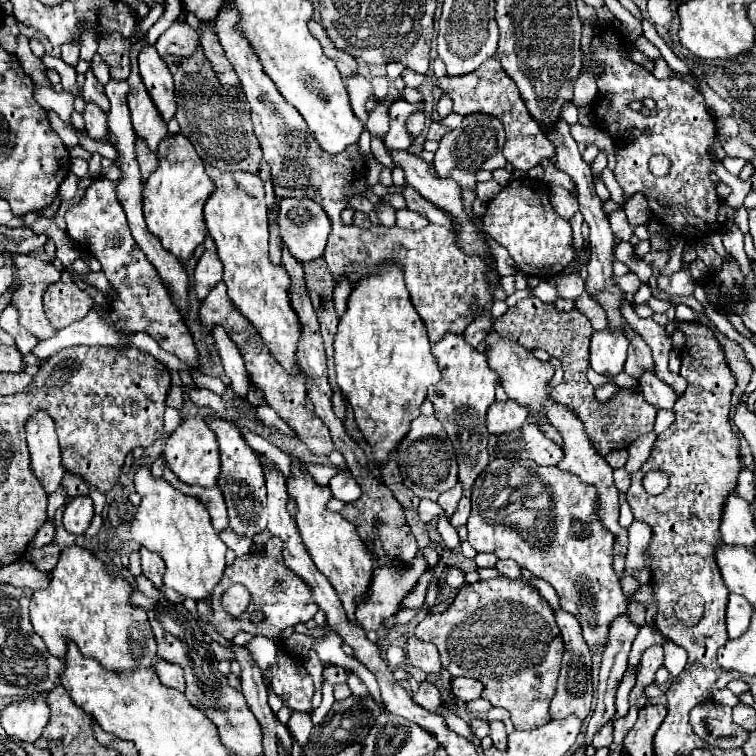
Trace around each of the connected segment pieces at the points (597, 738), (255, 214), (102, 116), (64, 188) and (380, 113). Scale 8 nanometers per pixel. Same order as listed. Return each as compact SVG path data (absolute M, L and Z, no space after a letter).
M606 723L606 725L600 727L600 731L594 735L592 745L594 745L596 749L600 749L600 747L608 747L610 743L612 743L612 723Z
M206 167L206 173L214 181L216 189L204 205L204 219L208 233L216 245L216 253L224 265L224 283L228 297L238 311L256 327L258 335L270 347L270 353L292 373L298 373L296 345L300 337L298 317L290 307L288 297L288 273L272 265L269 259L269 222L264 203L264 183L254 173L244 171L220 171Z
M86 103L84 123L86 123L86 133L88 133L92 139L102 139L102 137L108 133L106 113L104 113L100 107L96 107L94 103Z
M70 172L60 185L60 199L62 199L62 203L66 203L66 201L74 199L74 195L76 195L77 190L78 177Z
M378 105L374 107L374 111L370 111L368 115L368 129L370 129L370 135L378 135L384 139L386 131L390 127L390 117L388 117L388 107L384 105Z

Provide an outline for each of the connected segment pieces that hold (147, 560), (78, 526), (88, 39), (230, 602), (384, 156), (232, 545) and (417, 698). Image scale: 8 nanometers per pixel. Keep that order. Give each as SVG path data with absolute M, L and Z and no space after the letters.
M144 547L140 549L140 555L142 555L142 575L146 575L154 587L162 587L162 575L164 575L162 557Z
M76 497L66 505L62 525L66 531L70 531L74 535L82 535L90 527L92 517L94 517L92 499L90 497Z
M88 31L82 35L82 47L80 47L80 59L84 61L92 61L92 57L96 55L96 49L98 49L98 37Z
M232 585L222 597L222 603L224 603L226 611L230 611L230 615L234 615L234 617L236 615L240 617L244 613L248 601L250 601L250 595L248 595L244 585Z
M378 138L371 140L371 152L380 163L393 170L394 166L391 157L388 155L383 142Z
M230 527L224 529L224 531L220 531L220 539L226 543L228 549L232 549L232 551L236 553L236 557L246 555L246 553L250 551L250 547L252 547L252 539L246 539L246 537L242 537L242 535L234 535L234 533L230 531Z
M428 681L420 683L418 691L412 693L412 699L414 699L414 703L418 703L420 707L424 707L428 711L436 711L438 705L440 705L440 693L438 693L438 689L432 683L428 683Z

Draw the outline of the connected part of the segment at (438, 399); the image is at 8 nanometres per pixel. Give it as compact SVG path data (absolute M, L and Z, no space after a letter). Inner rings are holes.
M446 333L444 339L432 345L432 355L438 361L442 379L428 389L428 399L434 403L434 415L444 425L458 459L458 483L462 489L472 489L478 475L488 467L488 429L486 409L494 403L494 391L500 381L498 373L490 371L486 355L470 347L462 335Z

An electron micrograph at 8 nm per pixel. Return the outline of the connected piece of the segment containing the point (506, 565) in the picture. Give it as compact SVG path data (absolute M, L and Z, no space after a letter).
M500 559L500 561L496 563L496 571L498 571L500 575L504 575L504 577L510 577L510 579L520 577L520 567L518 567L516 561L512 561L512 559Z

